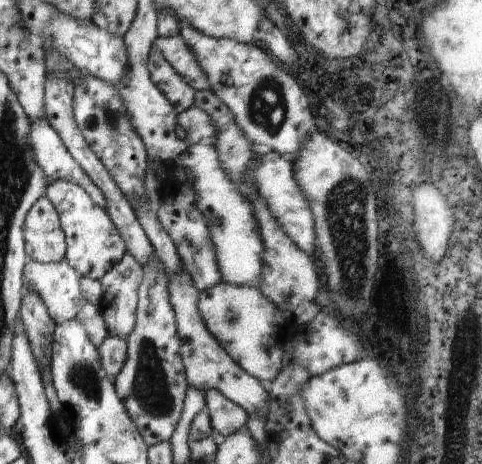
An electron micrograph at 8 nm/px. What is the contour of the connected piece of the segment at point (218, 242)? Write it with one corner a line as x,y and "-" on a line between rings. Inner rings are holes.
211,142
189,145
186,152
179,156
176,165
194,178
195,203
206,218
222,281
237,287
256,287
264,266
264,245
251,201
238,192
227,172
222,170
217,150

